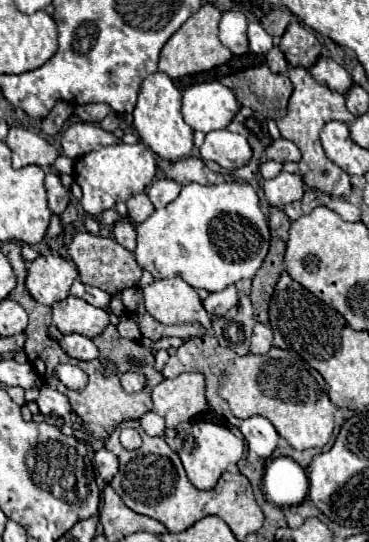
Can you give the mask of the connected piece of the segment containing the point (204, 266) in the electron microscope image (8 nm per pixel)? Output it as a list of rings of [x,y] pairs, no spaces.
[[[226,181],[220,185],[198,185],[188,183],[182,187],[180,195],[162,209],[156,209],[146,221],[136,225],[136,249],[134,257],[140,269],[150,271],[154,279],[182,277],[194,289],[222,291],[228,285],[238,283],[240,279],[252,279],[260,269],[268,253],[268,223],[258,207],[256,189],[248,183]]]

